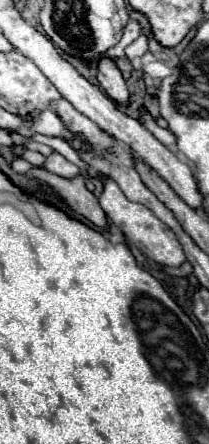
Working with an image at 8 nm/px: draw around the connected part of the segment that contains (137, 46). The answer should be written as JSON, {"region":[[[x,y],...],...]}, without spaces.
{"region":[[[141,33],[139,39],[135,39],[135,41],[125,49],[125,55],[127,55],[129,59],[135,59],[135,57],[141,57],[143,53],[147,53],[147,51],[149,51],[149,39],[147,39],[145,33]]]}

